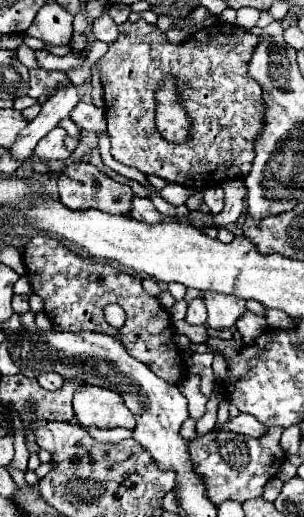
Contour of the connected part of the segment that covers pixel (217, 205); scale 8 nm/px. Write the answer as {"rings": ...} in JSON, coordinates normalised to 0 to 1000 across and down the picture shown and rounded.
{"rings":[[[694,360],[674,368],[674,395],[688,398],[694,414],[720,414],[734,406],[734,364],[720,360]]]}

